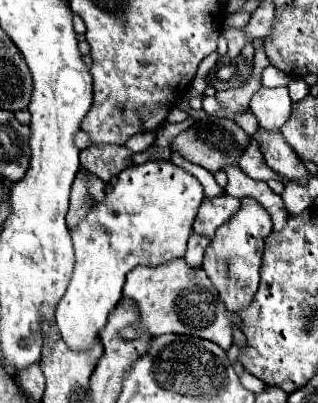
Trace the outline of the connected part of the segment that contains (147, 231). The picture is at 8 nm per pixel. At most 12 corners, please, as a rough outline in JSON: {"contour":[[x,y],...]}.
{"contour":[[169,160],[119,174],[71,230],[55,310],[99,340],[127,272],[185,256],[199,180]]}

